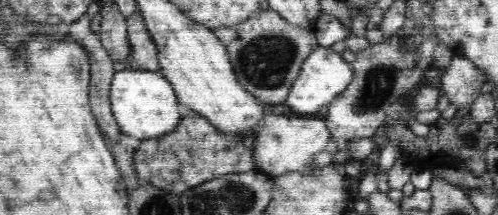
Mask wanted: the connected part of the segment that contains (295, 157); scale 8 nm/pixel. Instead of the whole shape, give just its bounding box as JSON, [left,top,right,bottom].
[254,115,330,178]

